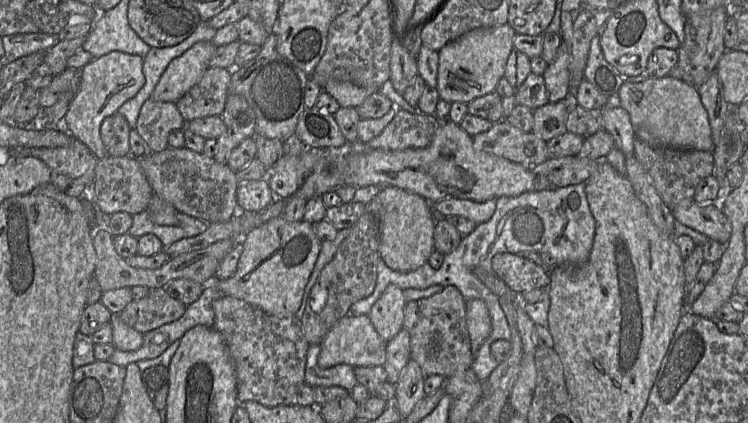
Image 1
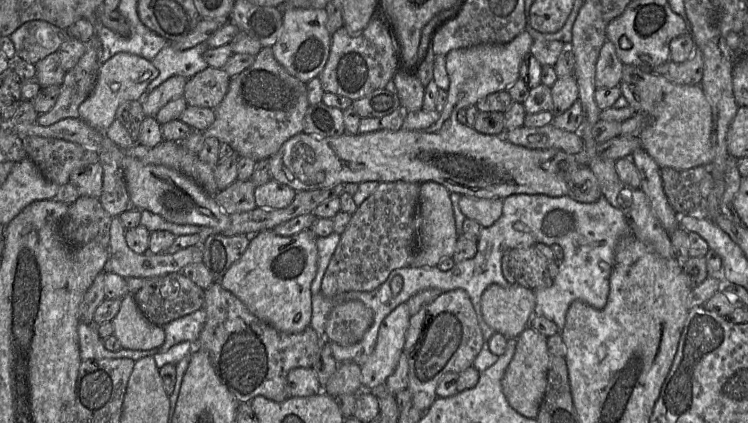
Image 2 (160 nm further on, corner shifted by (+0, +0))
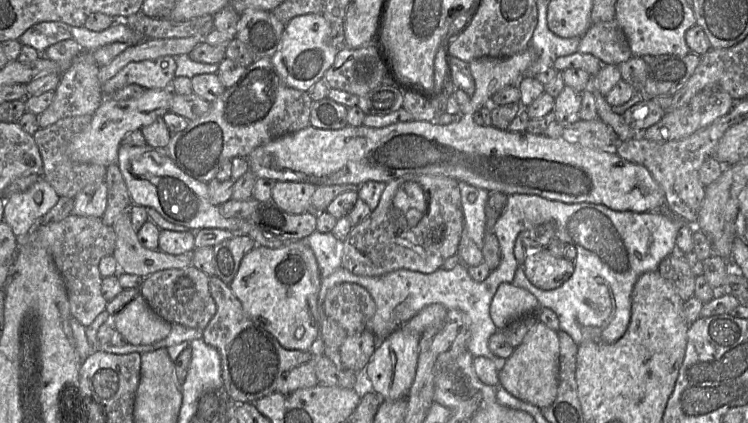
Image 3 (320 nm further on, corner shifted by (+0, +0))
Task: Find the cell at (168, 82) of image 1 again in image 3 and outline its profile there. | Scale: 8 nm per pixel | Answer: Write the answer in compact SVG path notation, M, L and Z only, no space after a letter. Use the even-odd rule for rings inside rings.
M148 89L136 98L116 101L105 98L95 113L91 122L80 133L74 135L68 145L67 155L77 163L99 164L105 167L116 164L118 150L122 139L135 130L141 130L152 124L170 110L173 93L167 89Z

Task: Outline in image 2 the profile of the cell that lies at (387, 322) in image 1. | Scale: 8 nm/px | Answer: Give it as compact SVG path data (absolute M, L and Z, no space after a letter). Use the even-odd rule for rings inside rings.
M407 303L398 305L382 321L375 348L361 366L361 383L364 390L382 385L394 372L405 346L405 335L409 327Z

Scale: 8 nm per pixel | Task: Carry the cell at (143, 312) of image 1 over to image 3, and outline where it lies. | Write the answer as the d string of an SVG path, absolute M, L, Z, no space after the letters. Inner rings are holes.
M191 264L186 268L157 271L144 278L139 290L149 307L168 323L203 331L216 313L209 279Z

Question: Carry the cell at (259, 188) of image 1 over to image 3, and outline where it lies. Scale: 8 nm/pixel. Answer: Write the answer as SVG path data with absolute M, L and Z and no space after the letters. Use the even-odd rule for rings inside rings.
M277 181L271 199L289 214L302 214L311 210L311 198L317 187L311 183Z

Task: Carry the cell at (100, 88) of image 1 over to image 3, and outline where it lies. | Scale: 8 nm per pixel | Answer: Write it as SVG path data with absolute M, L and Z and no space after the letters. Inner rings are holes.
M173 56L128 63L114 77L101 86L103 100L130 84L148 89L167 89L175 78L176 61Z

